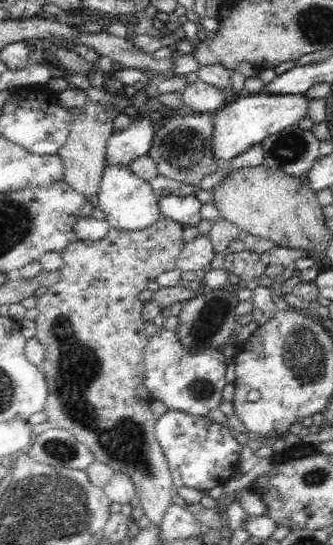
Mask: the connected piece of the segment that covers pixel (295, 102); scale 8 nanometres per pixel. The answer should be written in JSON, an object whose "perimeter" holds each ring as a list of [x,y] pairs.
{"perimeter":[[[306,94],[237,96],[233,102],[215,112],[213,138],[210,139],[215,162],[225,171],[233,158],[247,152],[251,146],[263,142],[264,138],[280,130],[298,125],[305,116],[309,116],[309,102]]]}

